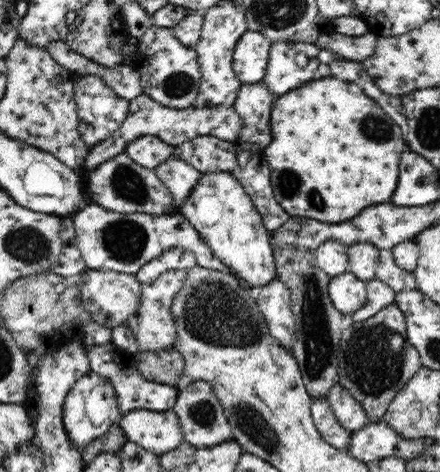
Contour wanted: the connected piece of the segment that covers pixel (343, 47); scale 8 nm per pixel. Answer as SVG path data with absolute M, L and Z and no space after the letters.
M334 31L319 37L316 44L320 49L332 49L345 59L364 62L375 53L378 38L369 31L359 36L343 35Z

